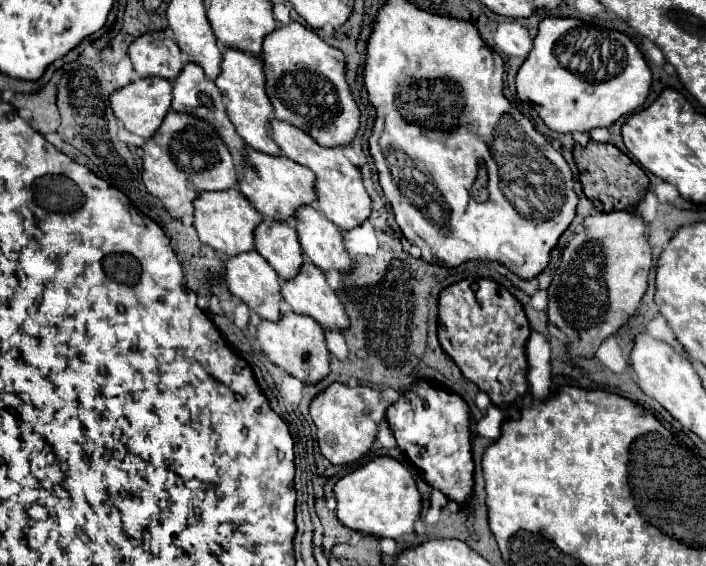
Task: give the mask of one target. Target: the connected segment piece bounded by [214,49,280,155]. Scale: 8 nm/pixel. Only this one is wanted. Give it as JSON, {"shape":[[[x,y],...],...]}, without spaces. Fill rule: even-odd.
{"shape":[[[226,49],[224,61],[222,61],[222,71],[214,83],[222,91],[222,95],[228,99],[226,111],[228,111],[228,117],[234,123],[238,135],[252,149],[256,149],[260,153],[280,155],[280,147],[268,135],[268,127],[274,117],[274,109],[266,95],[266,79],[264,79],[264,71],[262,71],[262,59],[258,59],[250,53],[244,53],[244,51]]]}

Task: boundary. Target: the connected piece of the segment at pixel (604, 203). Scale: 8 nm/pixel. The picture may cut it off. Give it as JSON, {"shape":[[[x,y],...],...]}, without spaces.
{"shape":[[[590,141],[586,147],[576,145],[574,147],[574,161],[580,171],[580,183],[584,189],[584,195],[596,205],[596,209],[610,213],[616,209],[634,213],[638,203],[648,193],[648,177],[642,171],[640,165],[636,165],[628,155],[624,155],[620,149],[616,149],[610,143],[596,143]]]}

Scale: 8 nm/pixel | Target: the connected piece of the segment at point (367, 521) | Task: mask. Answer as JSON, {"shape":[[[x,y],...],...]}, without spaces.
{"shape":[[[376,457],[354,473],[344,475],[334,485],[334,495],[338,501],[338,521],[344,527],[358,531],[366,537],[398,539],[406,533],[412,533],[414,521],[420,517],[422,511],[420,493],[410,471],[392,457]]]}

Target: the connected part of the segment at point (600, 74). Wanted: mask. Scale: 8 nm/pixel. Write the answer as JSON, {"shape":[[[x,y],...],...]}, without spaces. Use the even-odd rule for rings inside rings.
{"shape":[[[546,17],[538,25],[538,35],[534,47],[528,53],[526,61],[520,65],[516,75],[516,95],[520,101],[530,103],[548,129],[556,133],[588,133],[596,127],[610,127],[620,117],[640,109],[648,97],[652,85],[650,67],[632,43],[630,37],[616,29],[598,29],[592,23],[574,19],[574,17]],[[606,41],[606,61],[602,59],[602,45]]]}

